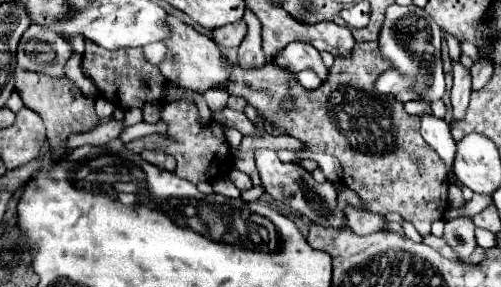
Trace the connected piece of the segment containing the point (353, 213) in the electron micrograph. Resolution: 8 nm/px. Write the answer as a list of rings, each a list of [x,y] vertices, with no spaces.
[[[346,205],[344,207],[344,215],[346,215],[346,221],[348,221],[348,227],[352,231],[356,231],[358,235],[370,235],[370,233],[386,229],[382,215],[364,213],[364,211],[356,209],[354,205]]]

